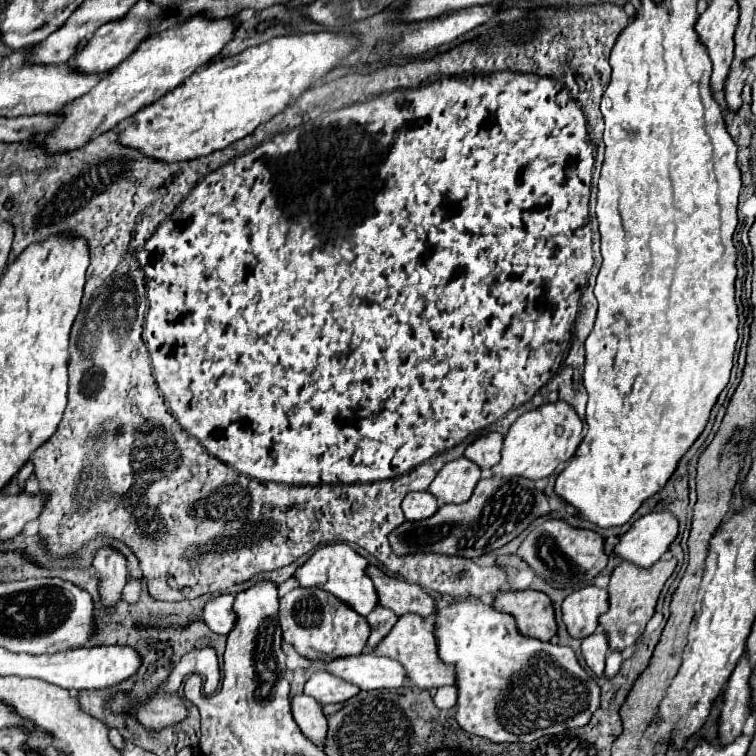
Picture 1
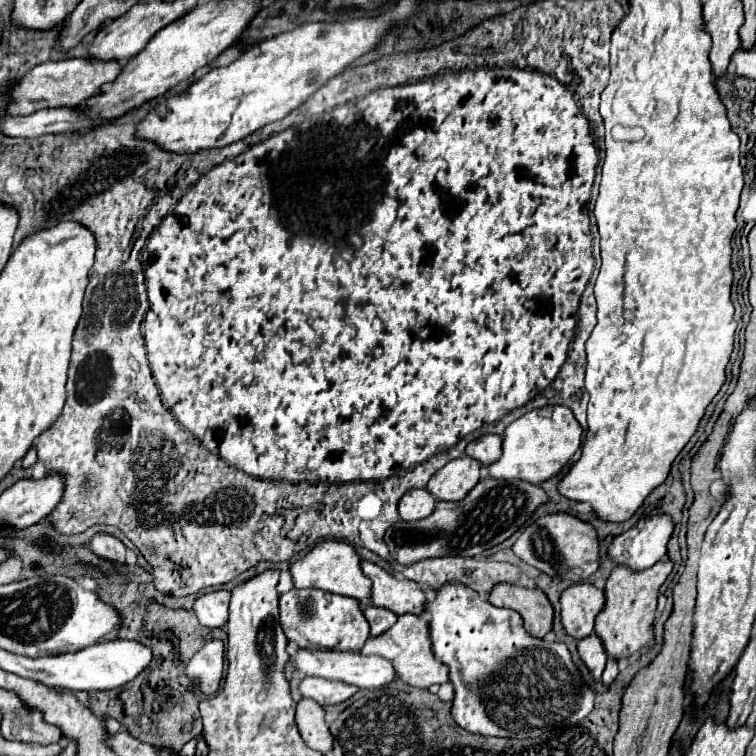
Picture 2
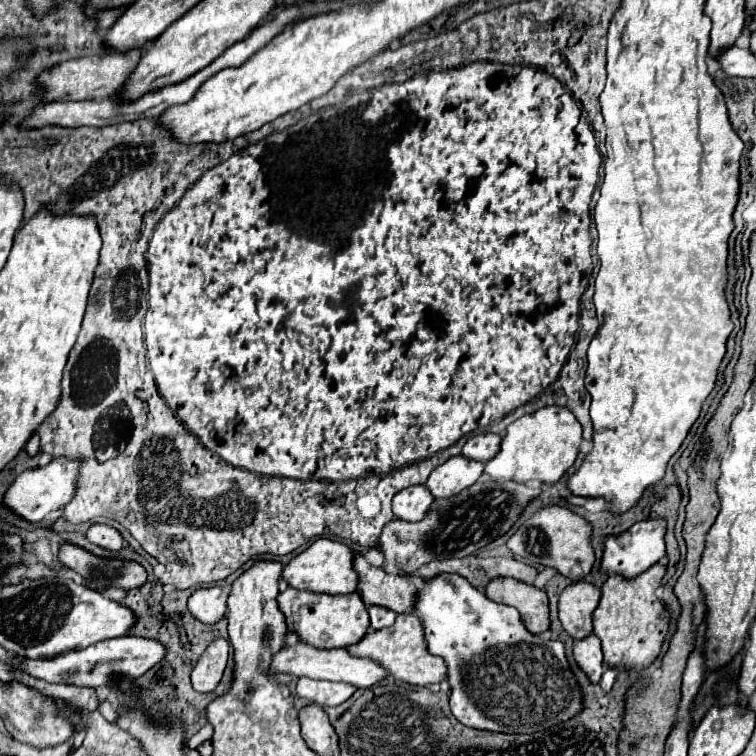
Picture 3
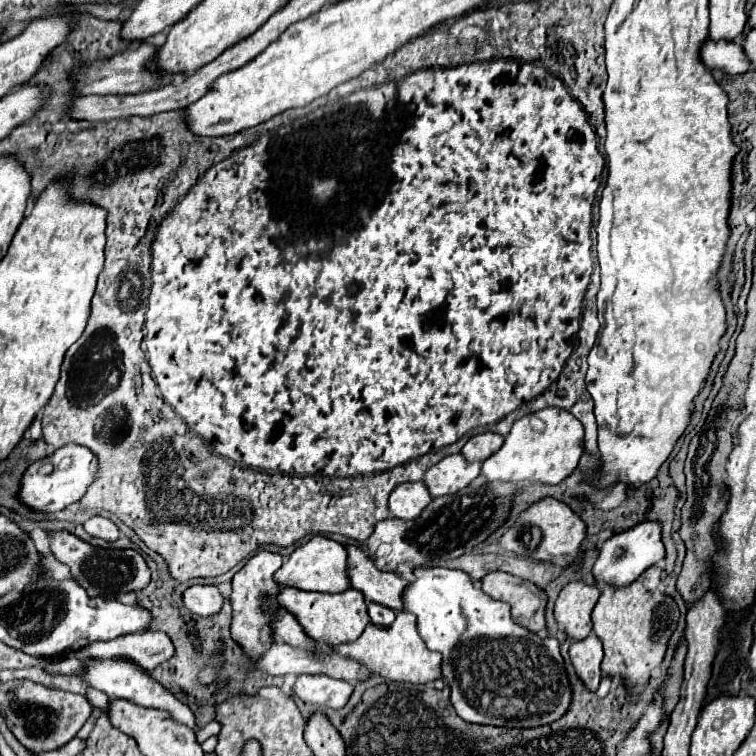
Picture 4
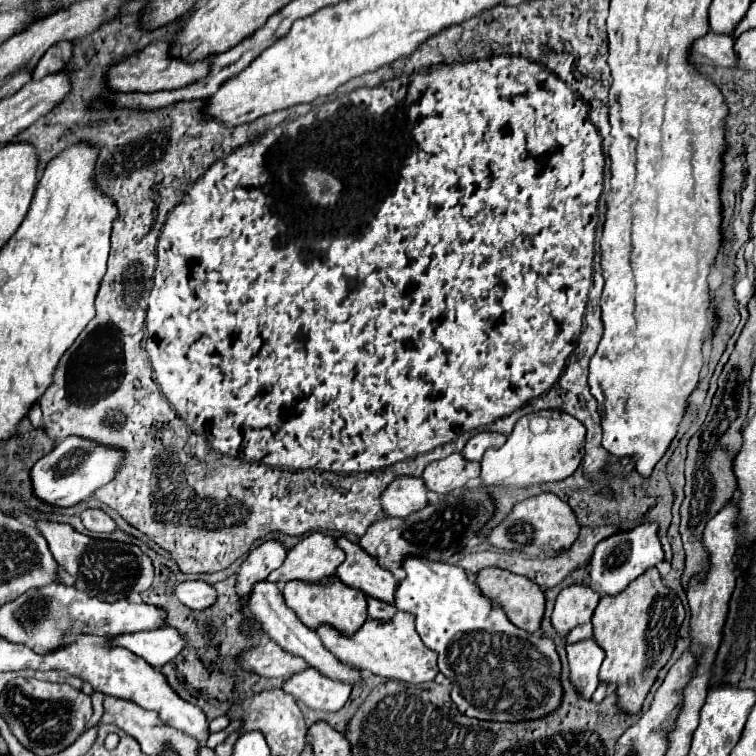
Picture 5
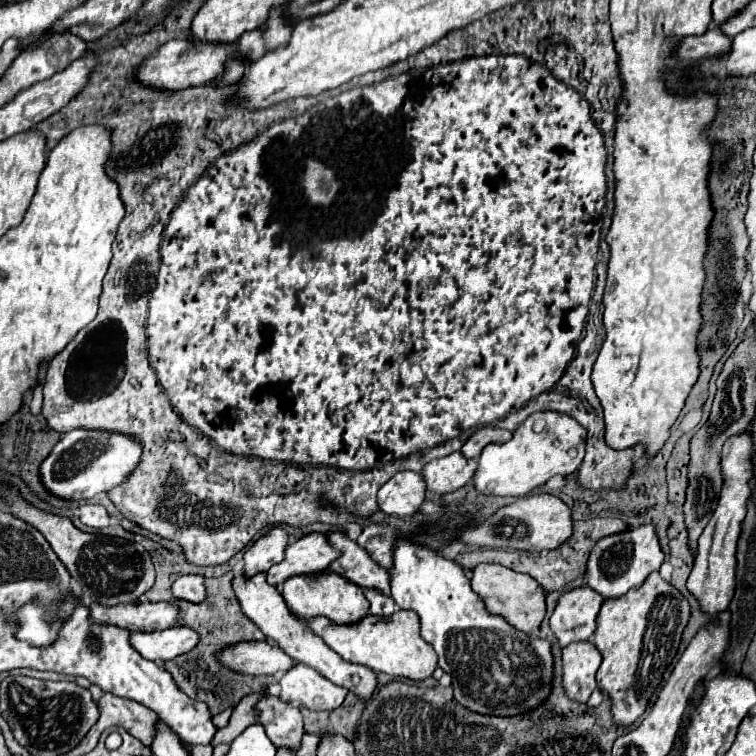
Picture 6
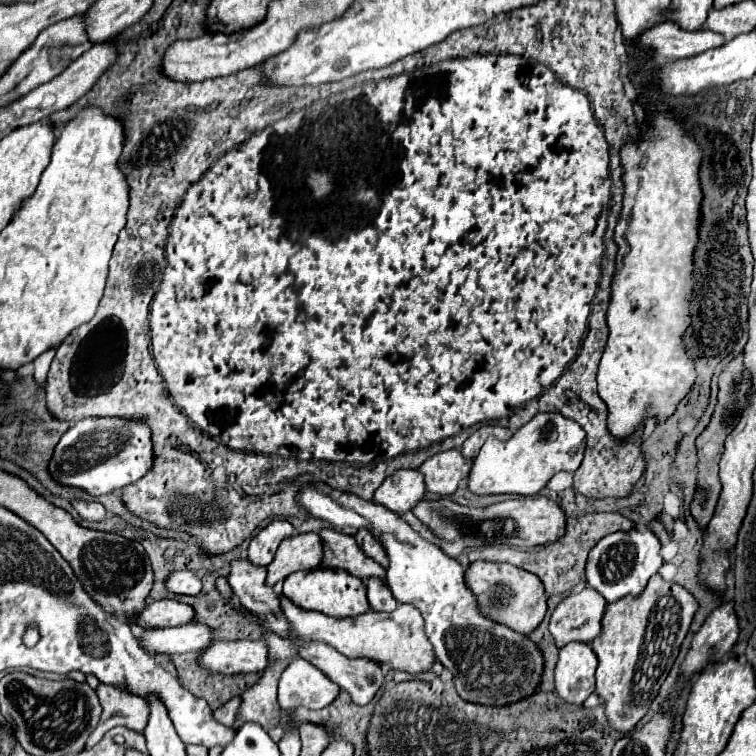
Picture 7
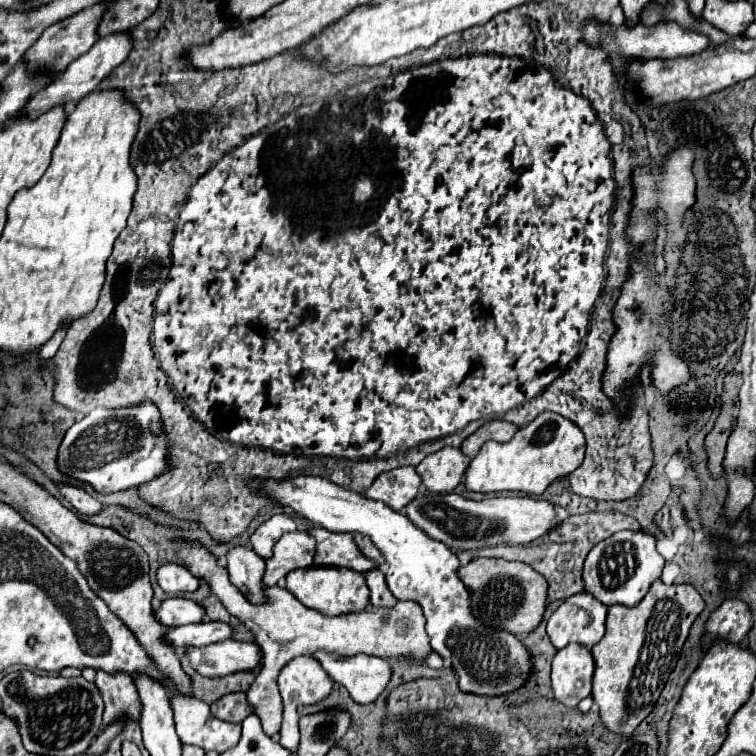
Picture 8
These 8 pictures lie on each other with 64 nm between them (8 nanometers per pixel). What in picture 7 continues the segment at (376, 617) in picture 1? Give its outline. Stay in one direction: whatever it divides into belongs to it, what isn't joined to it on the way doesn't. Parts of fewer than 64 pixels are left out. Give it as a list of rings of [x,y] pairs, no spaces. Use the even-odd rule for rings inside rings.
[[[368,580],[366,592],[370,608],[376,612],[392,612],[398,606],[396,600],[392,600],[392,594],[388,592],[388,586],[382,580]]]

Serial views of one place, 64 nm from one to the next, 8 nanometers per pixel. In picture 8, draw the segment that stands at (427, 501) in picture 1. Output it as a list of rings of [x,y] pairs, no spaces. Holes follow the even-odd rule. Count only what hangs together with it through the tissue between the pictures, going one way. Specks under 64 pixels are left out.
[[[402,466],[392,472],[384,472],[366,492],[368,498],[388,504],[392,510],[400,512],[420,490],[420,476],[412,466]]]

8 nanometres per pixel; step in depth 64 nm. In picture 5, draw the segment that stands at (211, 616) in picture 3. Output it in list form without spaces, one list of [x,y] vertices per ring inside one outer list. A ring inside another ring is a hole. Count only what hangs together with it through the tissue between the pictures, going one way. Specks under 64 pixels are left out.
[[[192,580],[192,582],[178,584],[176,586],[176,596],[184,606],[188,606],[190,610],[196,610],[196,612],[208,610],[216,602],[216,590],[202,580]]]

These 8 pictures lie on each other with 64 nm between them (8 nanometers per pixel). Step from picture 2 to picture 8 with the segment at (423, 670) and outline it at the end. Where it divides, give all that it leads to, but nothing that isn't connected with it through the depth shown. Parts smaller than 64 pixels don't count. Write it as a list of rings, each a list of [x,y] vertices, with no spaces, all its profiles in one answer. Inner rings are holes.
[[[176,540],[174,544],[178,548],[178,556],[186,562],[186,568],[194,576],[204,578],[210,584],[212,592],[216,592],[226,610],[232,612],[232,616],[236,616],[250,632],[254,632],[256,642],[264,652],[262,670],[254,680],[254,684],[250,686],[250,690],[246,692],[246,700],[248,706],[252,708],[252,714],[260,718],[262,728],[268,736],[280,732],[282,700],[278,694],[276,678],[284,668],[284,664],[288,664],[292,658],[312,654],[316,650],[328,650],[328,652],[338,652],[342,656],[370,654],[378,658],[394,658],[394,660],[404,658],[410,662],[424,664],[428,654],[432,652],[428,634],[424,630],[424,614],[420,612],[418,604],[398,602],[394,608],[370,608],[356,614],[342,614],[332,618],[306,608],[288,590],[274,586],[266,588],[268,604],[254,606],[248,604],[248,600],[244,600],[244,596],[236,586],[232,586],[228,572],[222,566],[218,566],[216,558],[206,548],[202,548],[196,542],[182,542],[182,540]]]

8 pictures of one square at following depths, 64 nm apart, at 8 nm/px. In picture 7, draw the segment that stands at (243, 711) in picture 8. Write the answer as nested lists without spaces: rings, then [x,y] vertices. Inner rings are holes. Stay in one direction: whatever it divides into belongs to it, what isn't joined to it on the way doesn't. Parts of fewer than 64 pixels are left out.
[[[234,698],[232,702],[224,704],[224,708],[218,708],[218,710],[214,712],[216,722],[220,722],[220,724],[224,724],[224,726],[232,726],[232,720],[234,720],[234,716],[236,716],[236,708],[238,708],[238,706],[240,706],[240,698]]]

